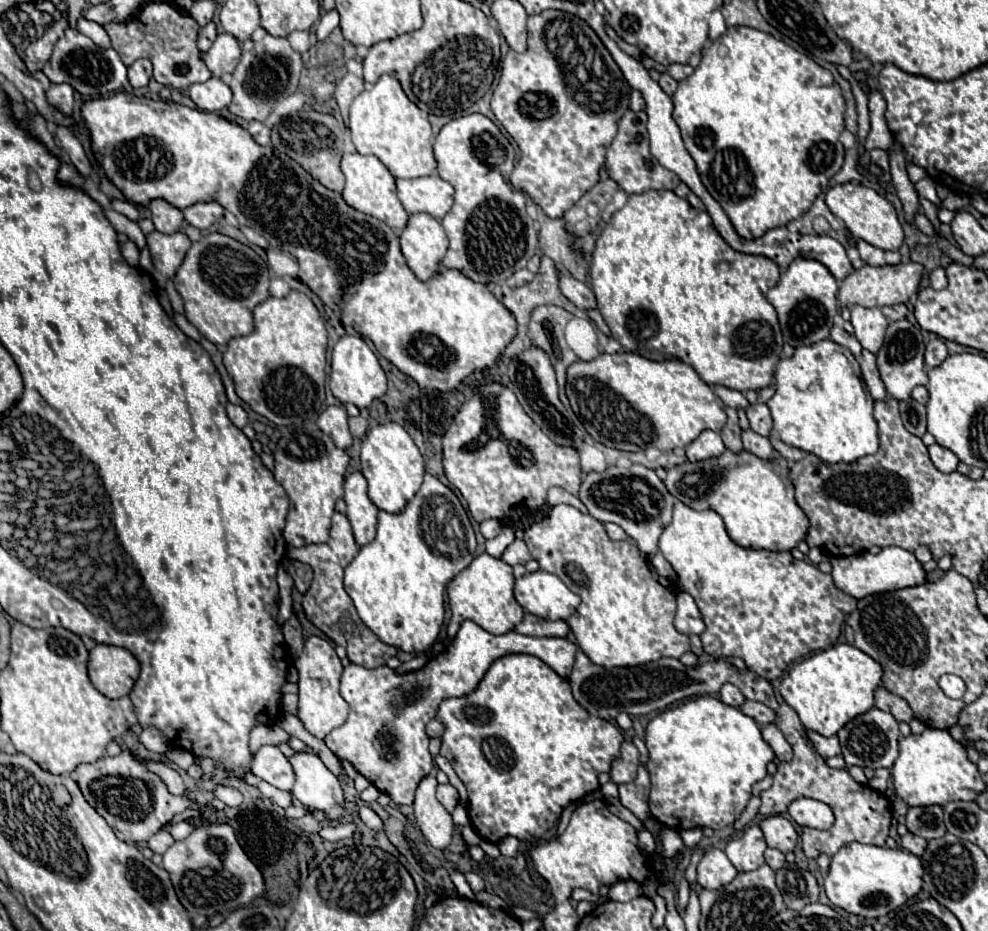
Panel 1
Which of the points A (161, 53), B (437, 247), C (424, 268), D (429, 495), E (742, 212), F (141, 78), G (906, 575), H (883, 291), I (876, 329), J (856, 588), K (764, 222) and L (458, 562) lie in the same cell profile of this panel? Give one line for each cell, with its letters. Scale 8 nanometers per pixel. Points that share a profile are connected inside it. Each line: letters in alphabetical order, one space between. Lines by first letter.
A
B C
D L
E K
F
G J
H
I

